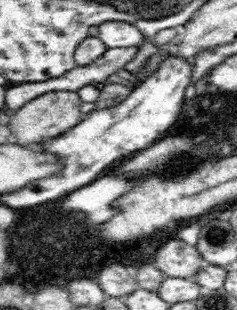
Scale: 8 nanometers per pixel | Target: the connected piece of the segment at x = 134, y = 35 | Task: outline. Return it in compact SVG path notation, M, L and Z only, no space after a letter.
M108 21L99 25L98 37L106 44L106 48L141 49L149 41L158 46L154 38L148 40L137 27L127 22Z

